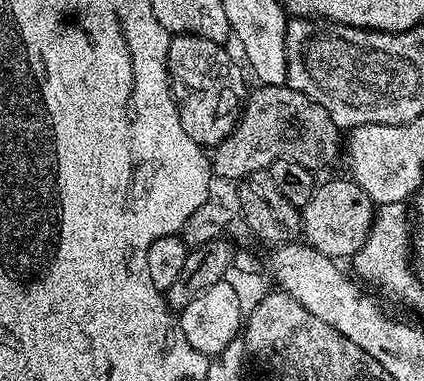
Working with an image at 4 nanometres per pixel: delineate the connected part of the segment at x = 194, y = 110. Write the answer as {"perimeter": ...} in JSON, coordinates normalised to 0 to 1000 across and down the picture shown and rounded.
{"perimeter":[[[406,92],[394,131],[394,194],[403,199],[403,244],[422,289],[422,315],[481,391],[502,391],[564,325],[587,226],[573,210],[575,178],[545,157],[538,126],[462,92]]]}

